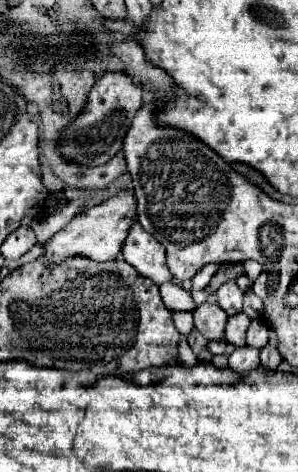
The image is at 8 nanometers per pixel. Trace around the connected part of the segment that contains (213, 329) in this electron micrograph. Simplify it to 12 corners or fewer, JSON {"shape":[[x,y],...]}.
{"shape":[[218,305],[194,309],[194,325],[208,339],[224,339],[226,313]]}

